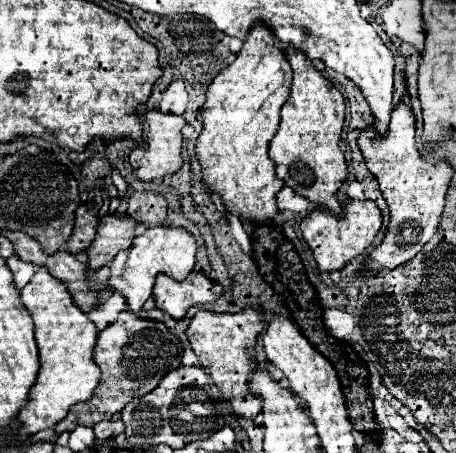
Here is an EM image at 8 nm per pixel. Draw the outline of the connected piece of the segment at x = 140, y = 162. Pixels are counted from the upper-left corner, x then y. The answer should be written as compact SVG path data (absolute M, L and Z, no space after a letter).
M146 110L144 120L148 124L146 138L142 138L142 144L132 148L130 164L140 180L164 178L166 174L172 174L182 166L182 142L184 142L182 128L186 126L186 120L184 120L184 116L164 114L160 110Z

